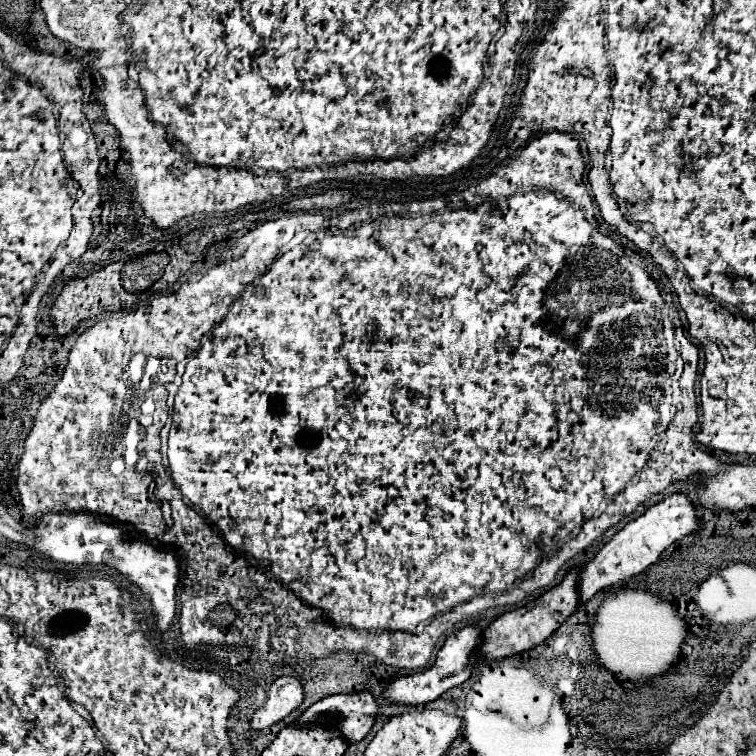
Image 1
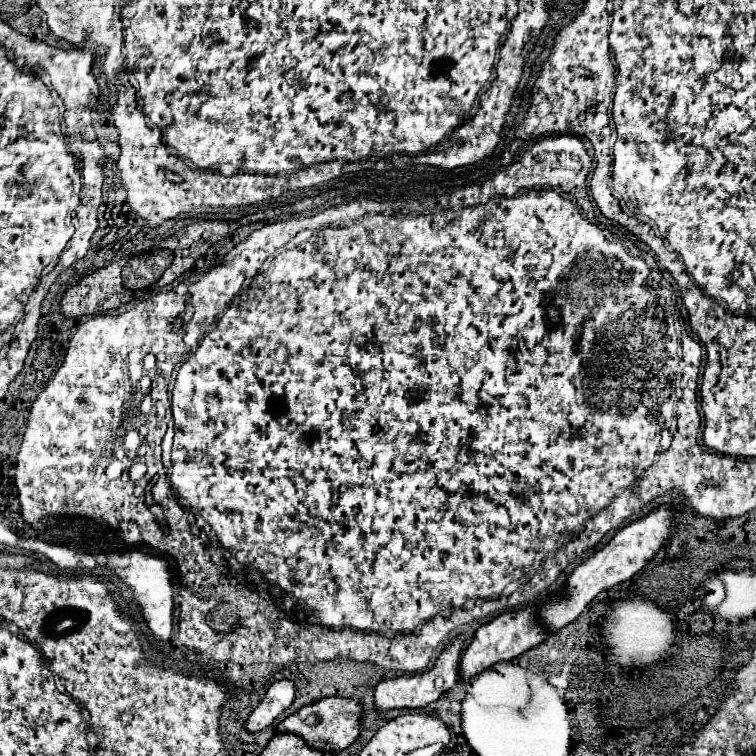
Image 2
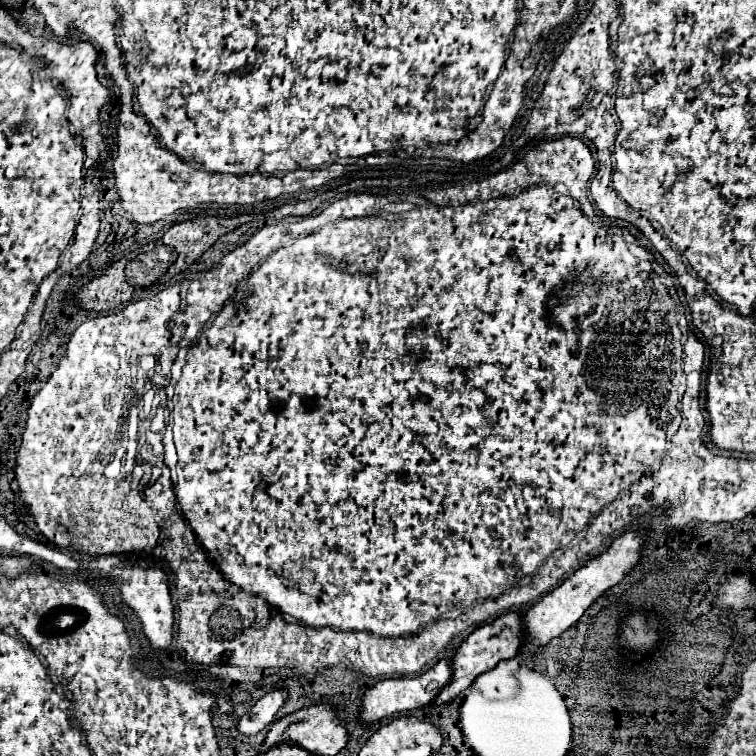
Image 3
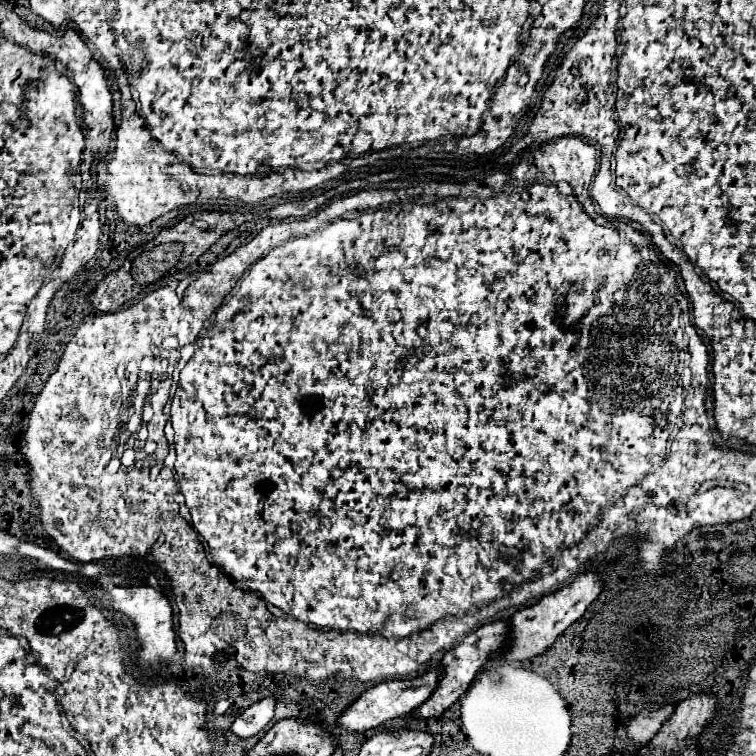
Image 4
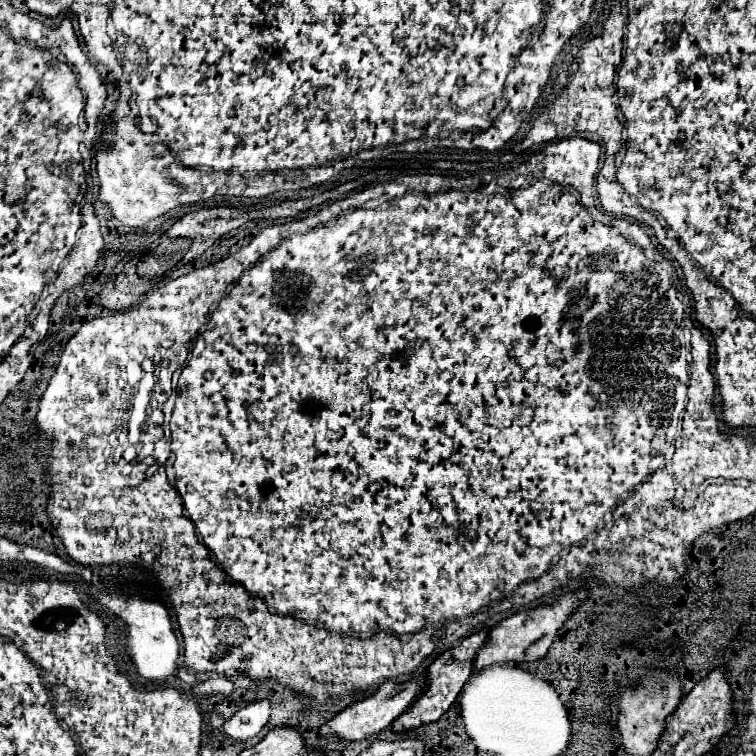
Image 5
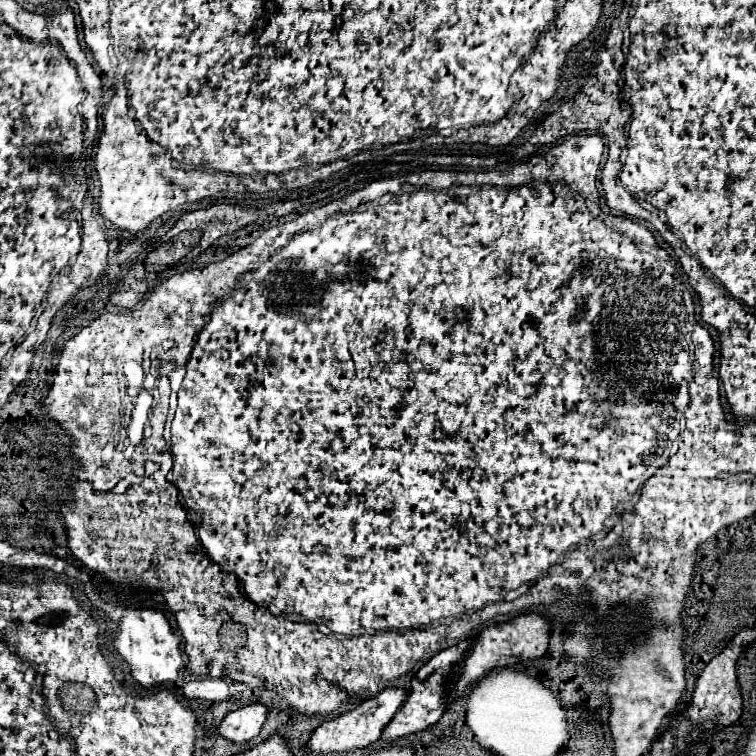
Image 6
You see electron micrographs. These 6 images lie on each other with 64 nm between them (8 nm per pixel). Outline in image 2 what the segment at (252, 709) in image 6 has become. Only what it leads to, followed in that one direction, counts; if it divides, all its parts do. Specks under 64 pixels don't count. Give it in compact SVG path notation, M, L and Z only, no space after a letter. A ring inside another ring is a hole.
M280 680L274 682L268 688L268 694L258 704L258 708L248 716L246 730L248 732L260 732L268 728L296 698L296 686L292 680Z

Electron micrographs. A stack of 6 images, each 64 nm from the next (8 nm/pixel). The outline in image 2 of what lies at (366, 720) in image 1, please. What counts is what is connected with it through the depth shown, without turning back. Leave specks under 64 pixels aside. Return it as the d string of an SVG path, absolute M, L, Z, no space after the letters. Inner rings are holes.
M332 696L332 698L322 698L310 706L304 706L296 714L288 716L276 728L276 732L292 732L292 734L304 736L304 740L308 740L308 744L312 744L316 748L328 748L332 752L340 752L340 750L348 748L360 736L360 730L362 730L360 718L362 718L362 702L360 700Z

